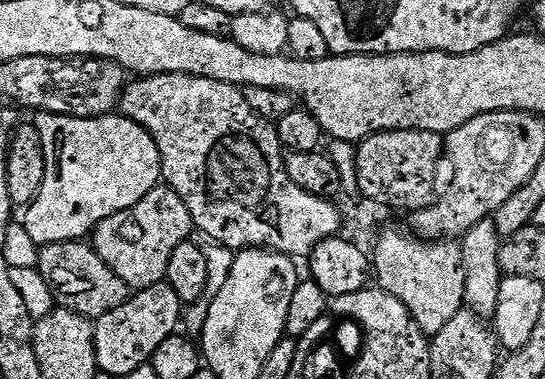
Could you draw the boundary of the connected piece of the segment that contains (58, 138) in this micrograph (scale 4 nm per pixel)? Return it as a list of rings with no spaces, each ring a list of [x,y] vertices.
[[[113,112],[101,118],[71,118],[61,114],[35,115],[36,131],[42,136],[42,152],[46,156],[46,180],[31,206],[23,211],[26,232],[40,247],[55,242],[79,242],[87,239],[96,225],[142,200],[155,186],[161,185],[160,153],[145,130],[134,120]]]

